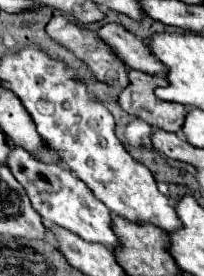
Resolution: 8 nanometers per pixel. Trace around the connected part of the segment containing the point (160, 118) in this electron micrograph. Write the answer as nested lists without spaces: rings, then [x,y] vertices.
[[[128,69],[128,79],[130,79],[128,87],[118,97],[118,105],[126,113],[140,117],[142,121],[146,121],[152,127],[160,127],[160,129],[166,129],[172,133],[182,129],[182,119],[186,115],[186,107],[180,103],[162,101],[154,95],[154,87],[166,85],[164,77]]]

